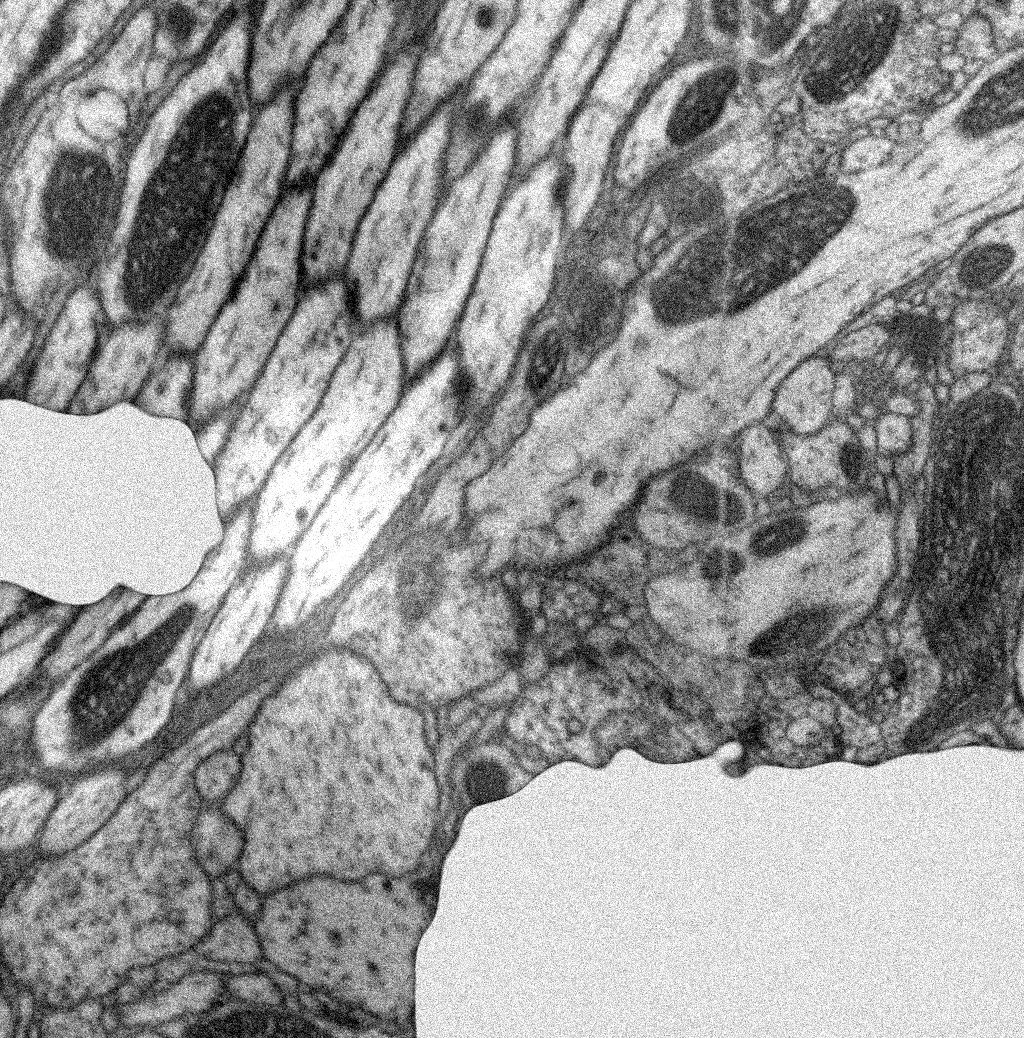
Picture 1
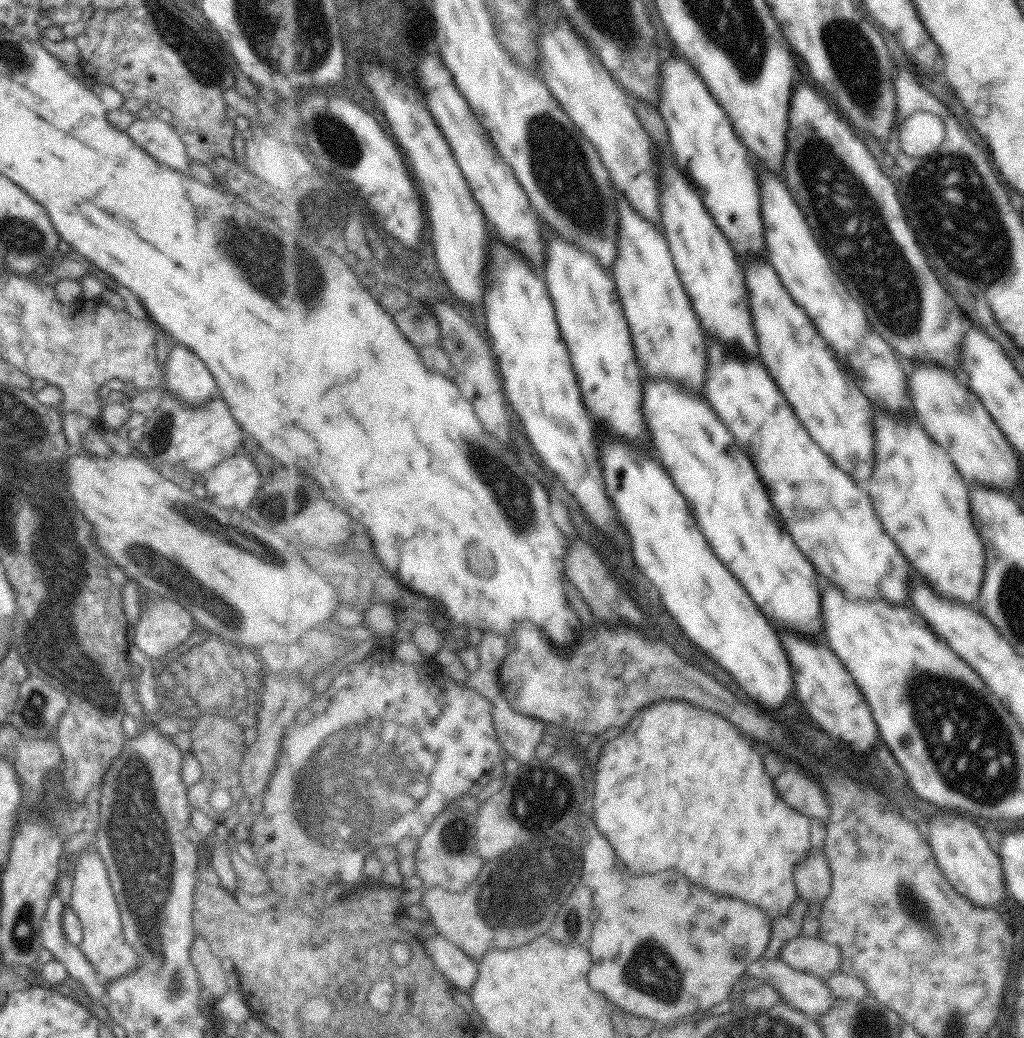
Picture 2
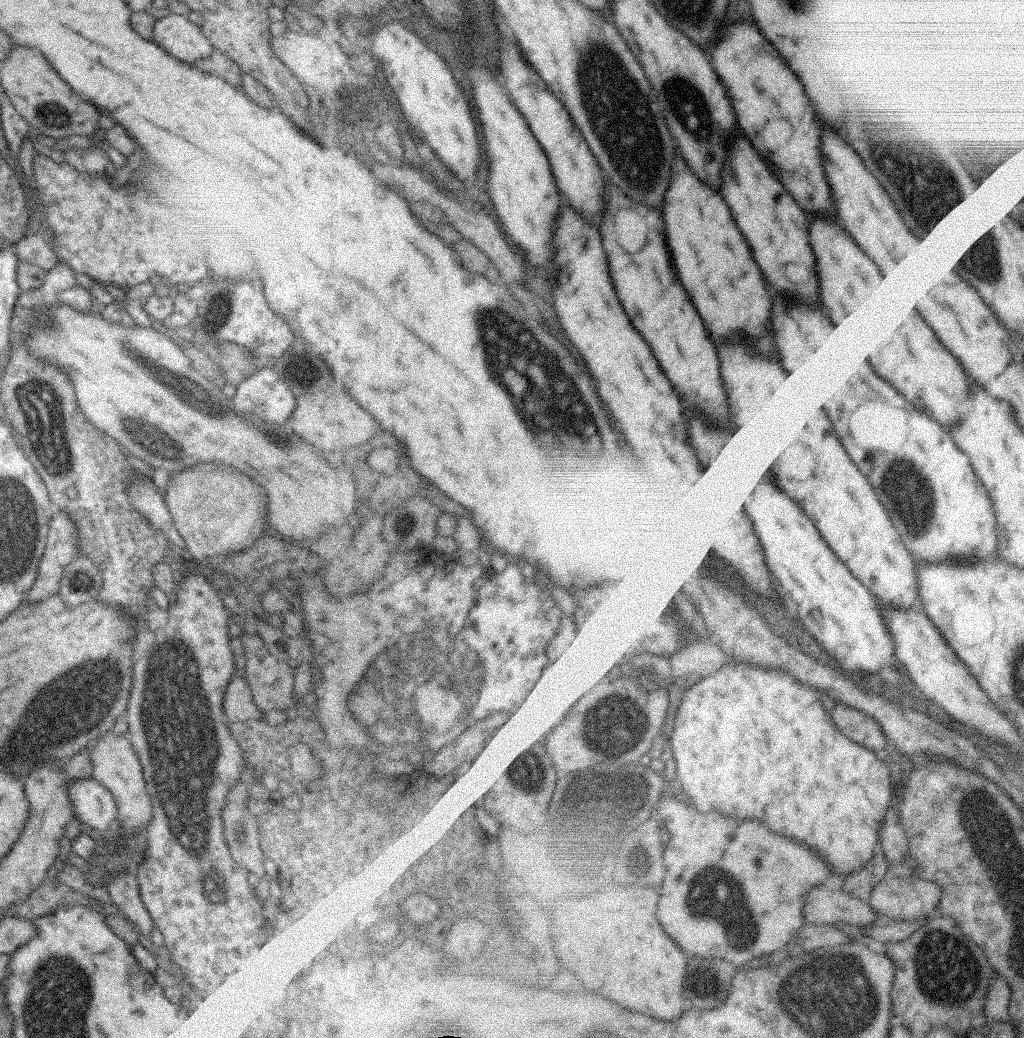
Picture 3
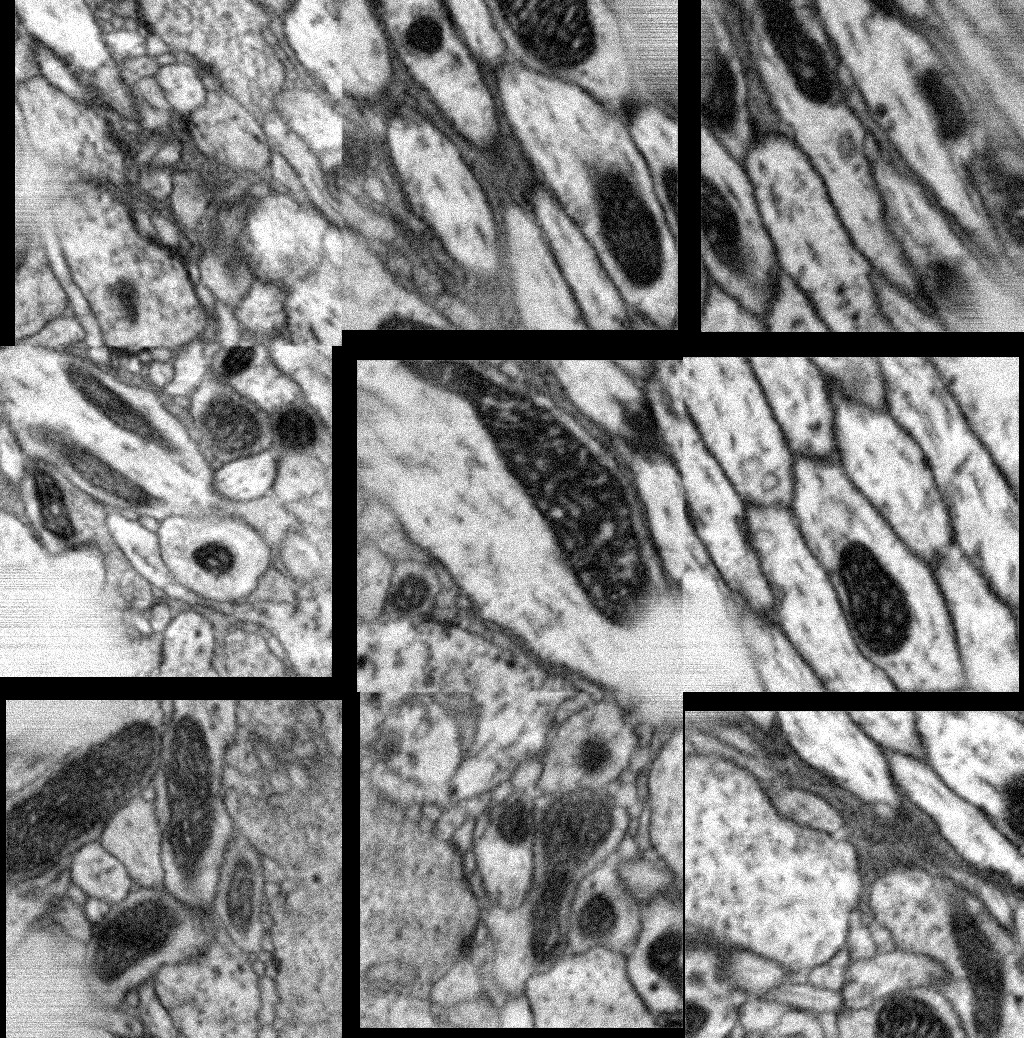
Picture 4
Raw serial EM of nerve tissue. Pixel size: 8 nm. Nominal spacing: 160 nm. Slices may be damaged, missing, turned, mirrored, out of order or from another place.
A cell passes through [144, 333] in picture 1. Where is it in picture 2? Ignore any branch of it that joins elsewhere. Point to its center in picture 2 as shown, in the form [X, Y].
[956, 420]

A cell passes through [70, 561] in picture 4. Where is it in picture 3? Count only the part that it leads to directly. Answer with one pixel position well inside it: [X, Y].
[60, 549]

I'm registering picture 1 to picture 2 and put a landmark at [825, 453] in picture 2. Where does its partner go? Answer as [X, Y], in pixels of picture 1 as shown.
[216, 454]

